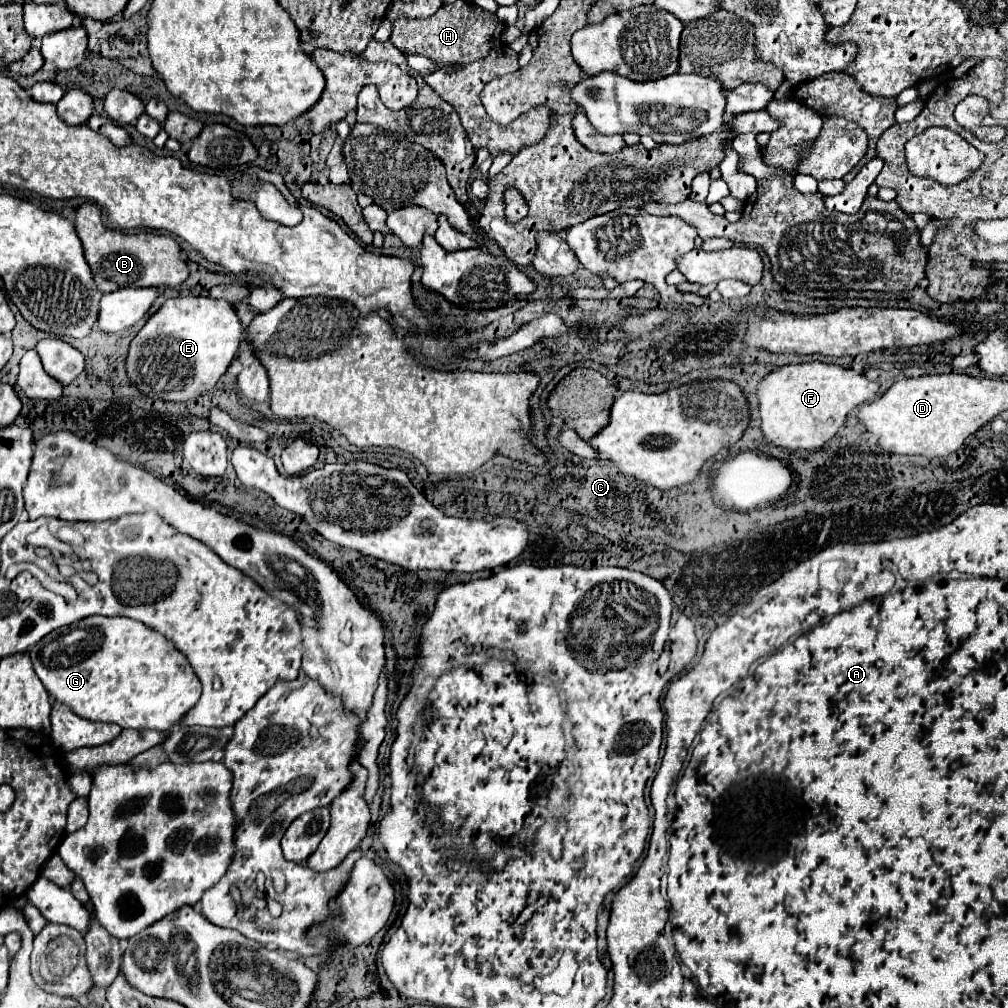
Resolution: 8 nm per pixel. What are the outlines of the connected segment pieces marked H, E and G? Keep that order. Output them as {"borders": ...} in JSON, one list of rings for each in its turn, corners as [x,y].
{"borders":[[[[456,1],[450,5],[440,7],[436,15],[426,19],[396,19],[390,41],[402,53],[416,53],[438,63],[472,63],[488,55],[490,49],[502,45],[504,23],[492,15],[482,11],[476,3],[470,1]]],[[[178,297],[168,299],[134,337],[128,353],[128,377],[148,397],[162,401],[188,401],[208,393],[236,359],[246,327],[240,323],[234,305],[212,297]]],[[[86,617],[82,621],[60,627],[34,645],[30,659],[46,691],[56,701],[66,703],[72,709],[68,711],[66,707],[60,707],[60,703],[52,703],[50,737],[52,743],[64,753],[80,747],[96,747],[110,743],[120,735],[122,729],[130,729],[130,727],[168,731],[174,725],[178,725],[178,721],[196,705],[202,693],[202,685],[194,669],[190,667],[188,659],[174,647],[174,643],[168,641],[162,633],[146,627],[140,621],[132,621],[130,617]]]]}

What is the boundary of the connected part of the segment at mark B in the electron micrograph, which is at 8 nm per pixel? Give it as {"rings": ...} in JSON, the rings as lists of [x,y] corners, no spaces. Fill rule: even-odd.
{"rings":[[[84,203],[76,209],[76,231],[84,245],[86,261],[102,293],[124,287],[174,287],[186,281],[188,265],[180,257],[180,245],[162,233],[122,233],[102,221],[102,209],[96,203]]]}

